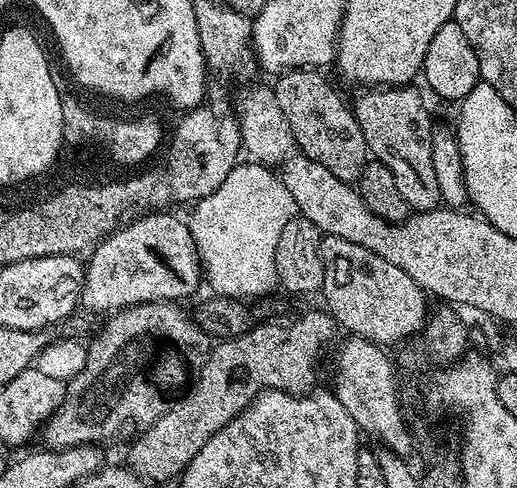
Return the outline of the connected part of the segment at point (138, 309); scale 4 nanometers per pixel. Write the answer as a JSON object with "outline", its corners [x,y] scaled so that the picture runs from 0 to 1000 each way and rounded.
{"outline":[[[346,617],[286,619],[230,633],[211,650],[217,654],[188,680],[186,695],[168,703],[166,746],[159,762],[130,785],[124,826],[83,875],[87,916],[132,922],[137,914],[203,910],[228,895],[255,863],[271,877],[284,877],[323,844],[325,834],[362,801],[406,723],[404,684],[352,627]]]}

